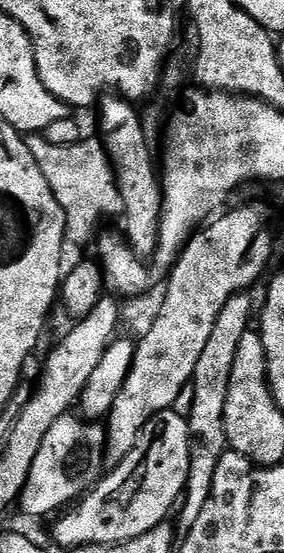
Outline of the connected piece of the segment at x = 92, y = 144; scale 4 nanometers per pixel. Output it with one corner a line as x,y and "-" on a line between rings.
31,133
25,141
55,200
66,214
67,240
71,245
83,245
91,237
93,239
97,224
106,214
118,216
122,212
123,202
115,183
114,170
98,138
85,137
72,146
59,146
53,145
42,134

